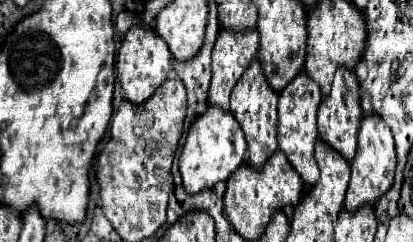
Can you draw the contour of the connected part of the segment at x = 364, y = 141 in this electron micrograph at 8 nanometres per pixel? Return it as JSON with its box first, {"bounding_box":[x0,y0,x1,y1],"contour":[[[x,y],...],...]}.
{"bounding_box":[345,113,395,209],"contour":[[[375,113],[365,115],[359,125],[357,153],[351,161],[351,181],[345,197],[345,209],[355,209],[365,203],[375,203],[393,185],[393,175],[395,175],[393,135],[381,117],[377,117]]]}

